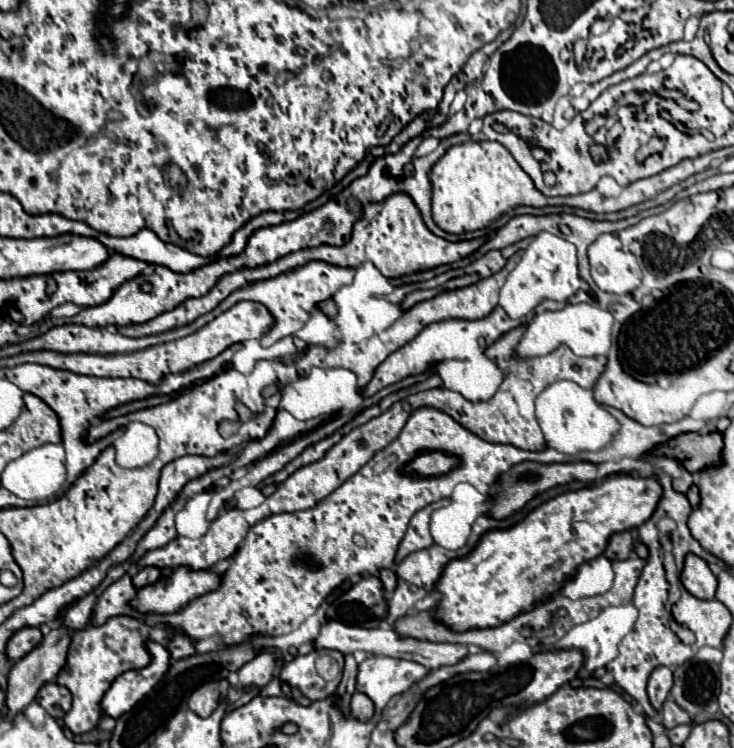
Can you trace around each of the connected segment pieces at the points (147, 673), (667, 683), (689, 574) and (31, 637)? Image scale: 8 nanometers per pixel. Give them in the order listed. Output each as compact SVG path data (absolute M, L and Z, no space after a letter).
M147 641L147 647L153 661L145 669L125 671L105 693L101 707L107 715L117 719L119 715L131 711L131 707L135 707L135 703L139 703L139 699L143 699L167 673L167 667L171 665L171 653L155 641Z
M657 667L651 673L649 685L647 685L647 695L649 695L649 701L655 711L659 711L659 707L663 705L663 701L667 699L669 691L671 691L671 687L673 687L673 671L669 667Z
M693 553L685 557L685 569L681 573L681 583L691 595L695 595L697 599L713 599L715 579L717 577L711 573L709 565L703 559L699 559Z
M23 627L19 629L7 643L7 657L11 661L19 661L21 657L25 657L31 649L35 649L41 641L41 631L37 627Z

